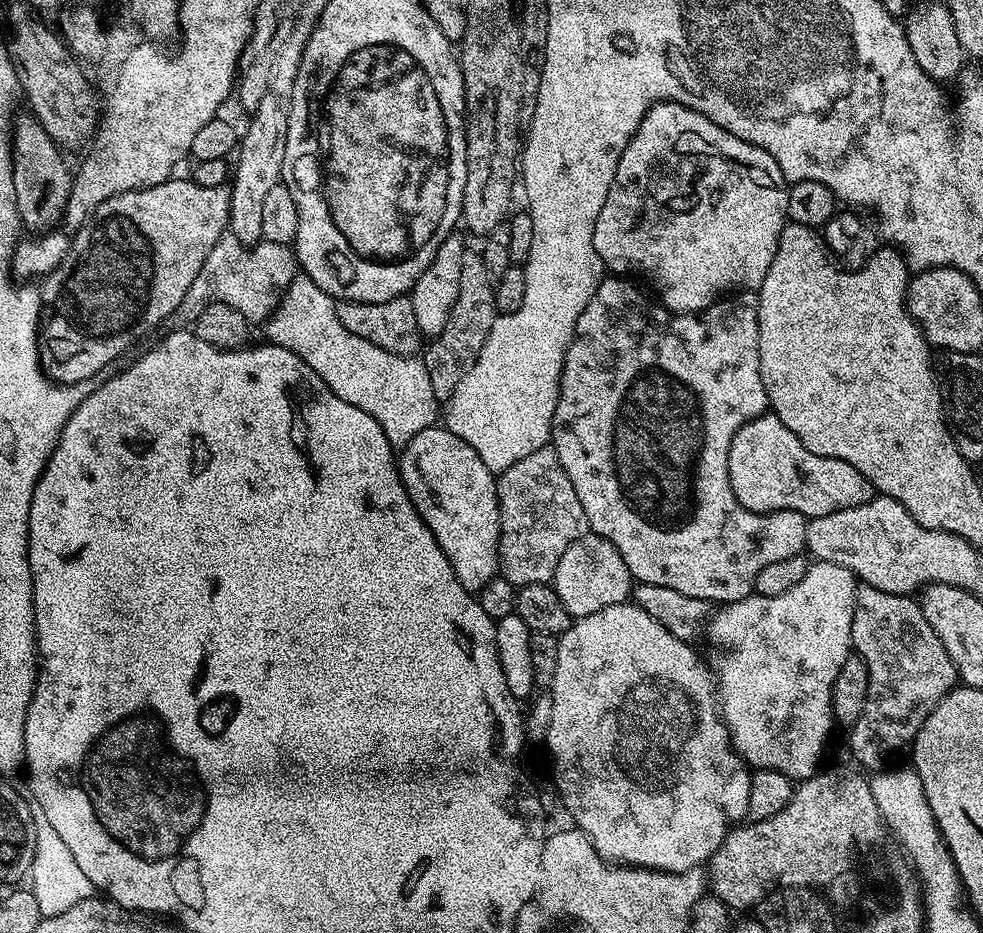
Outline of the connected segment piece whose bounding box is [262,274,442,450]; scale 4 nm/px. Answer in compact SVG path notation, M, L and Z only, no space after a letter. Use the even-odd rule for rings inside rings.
M298 274L263 325L267 343L277 344L302 358L342 402L350 402L350 406L358 406L358 410L366 410L378 426L382 426L382 434L391 442L393 449L403 450L414 438L414 434L422 434L422 430L433 427L437 423L441 411L441 401L434 394L434 386L430 383L430 374L426 370L423 359L416 356L399 356L390 354L390 350L382 350L382 346L374 346L374 342L366 342L366 338L358 338L358 334L350 334L342 322L338 322L336 313L337 301L327 296L309 276Z

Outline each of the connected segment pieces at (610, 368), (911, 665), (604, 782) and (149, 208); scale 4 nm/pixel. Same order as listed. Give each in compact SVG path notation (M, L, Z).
M609 275L596 287L594 298L586 302L586 310L578 314L576 329L572 341L564 355L564 365L560 375L560 393L558 406L552 419L552 438L550 447L558 454L558 462L562 462L562 470L566 470L566 478L570 478L570 486L578 494L578 502L582 502L582 510L586 510L588 527L595 535L606 538L622 554L622 562L630 570L633 581L654 586L667 586L670 590L678 590L690 598L702 598L716 606L732 604L753 595L756 587L756 575L762 566L770 562L782 562L782 558L794 558L807 549L806 530L808 520L797 512L751 512L734 498L734 490L730 486L728 473L728 455L730 442L734 434L746 422L765 415L769 411L768 395L760 373L760 343L758 342L758 314L756 304L751 295L744 294L741 300L722 298L709 308L700 312L682 312L673 314L655 299L647 300L628 278Z
M860 582L856 585L856 609L854 610L854 622L852 623L852 646L855 655L864 660L869 670L869 694L866 698L865 706L862 714L858 718L856 724L850 728L852 733L852 752L856 755L856 760L860 764L865 764L868 768L879 769L884 759L891 752L896 752L900 747L911 745L916 739L921 726L926 722L926 718L934 710L936 705L946 693L951 692L958 684L958 673L954 662L950 658L950 654L946 652L946 646L942 646L942 638L938 638L938 634L934 634L934 626L930 626L930 622L926 622L926 614L922 614L919 603L911 595L890 594L886 590L878 590L874 586Z
M631 602L606 606L606 610L598 610L598 614L573 619L572 625L558 637L558 670L554 670L554 682L550 689L552 713L546 749L552 755L556 788L572 815L571 823L588 835L603 860L633 868L654 868L658 872L685 872L710 860L725 838L724 808L716 795L728 772L734 771L738 765L738 757L732 746L728 725L722 719L713 669L709 665L707 668L703 658L692 648L695 647L689 641L674 638L662 622L654 622L646 610Z
M169 178L160 184L155 184L149 188L139 188L126 194L118 194L106 202L99 204L92 212L91 216L84 221L81 228L75 229L71 233L69 249L64 252L62 262L57 264L43 277L44 285L39 285L40 310L42 313L42 323L38 333L38 343L40 346L40 367L44 370L44 375L49 380L57 384L81 384L91 381L91 376L96 376L107 364L112 364L128 347L132 340L139 336L144 336L152 327L163 325L164 320L186 298L186 290L190 290L190 282L198 278L198 270L202 270L202 262L206 262L206 254L214 250L214 246L225 235L228 228L228 215L230 214L230 191L227 187L207 188L193 184L191 179L176 180Z

